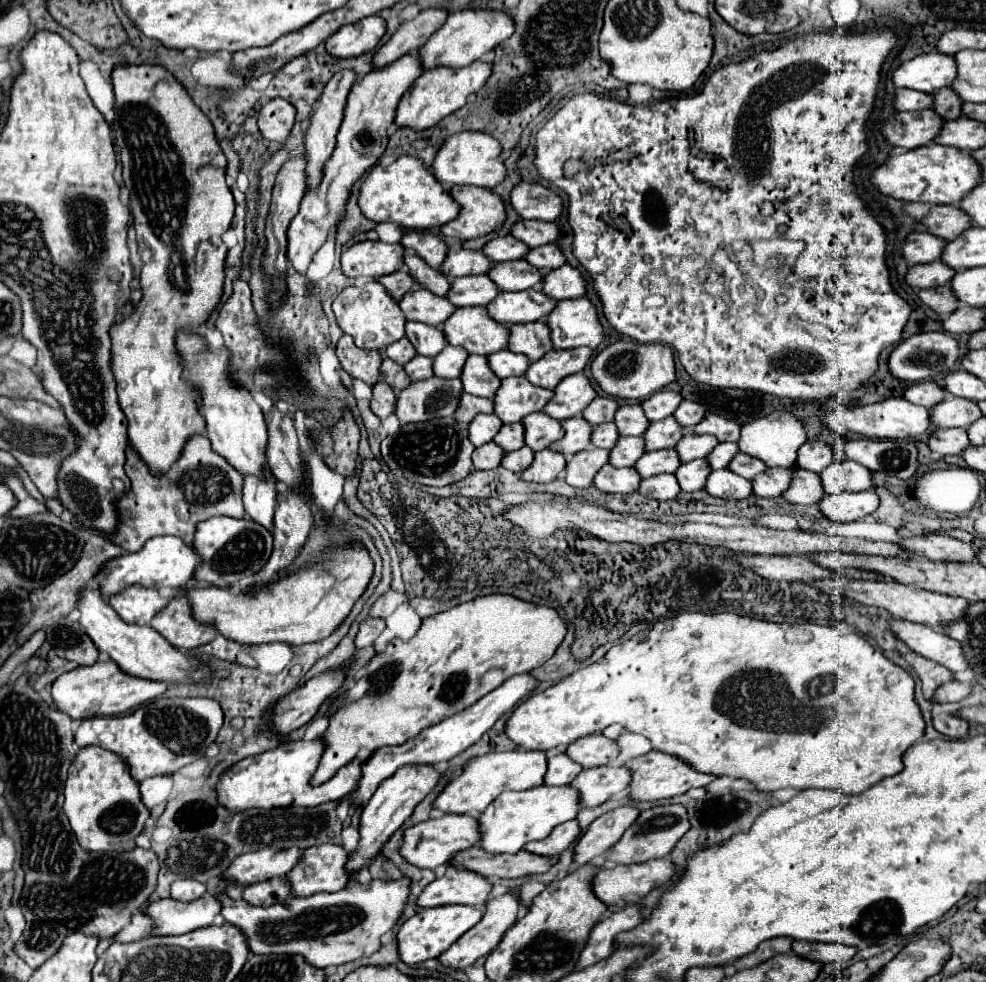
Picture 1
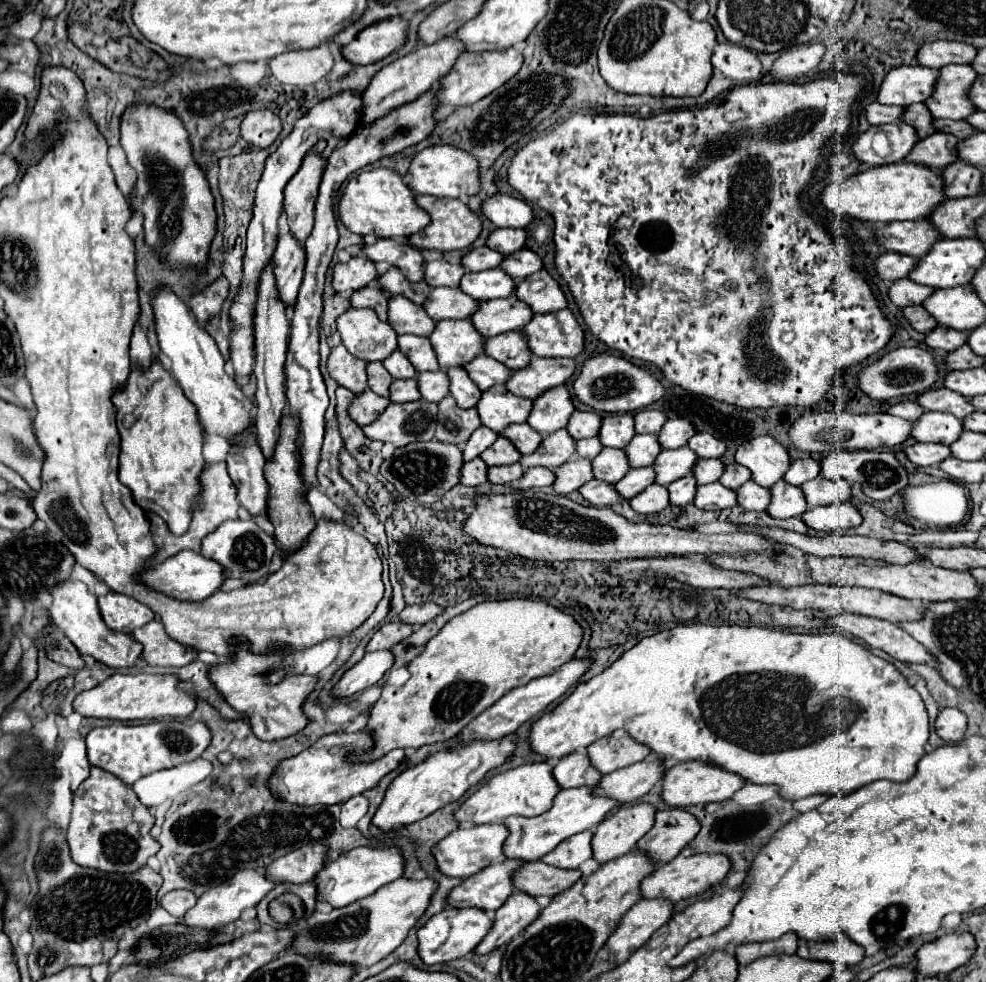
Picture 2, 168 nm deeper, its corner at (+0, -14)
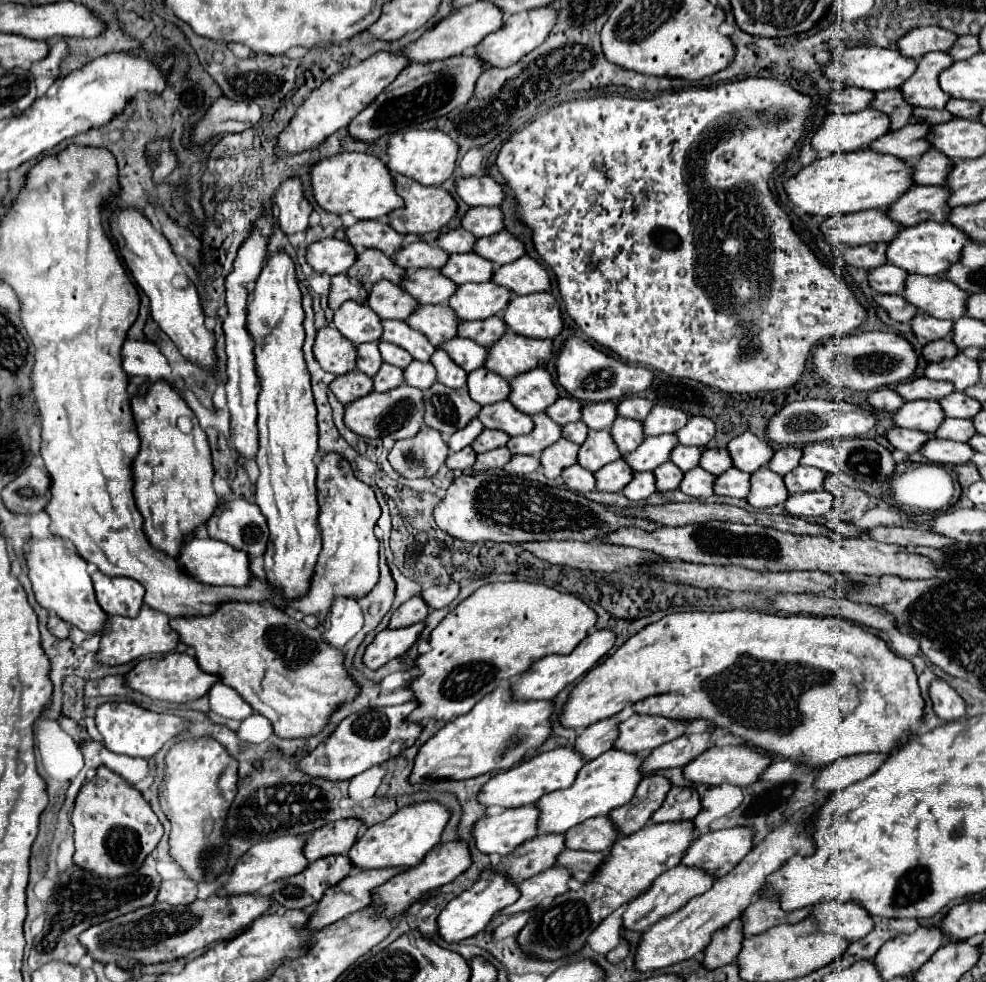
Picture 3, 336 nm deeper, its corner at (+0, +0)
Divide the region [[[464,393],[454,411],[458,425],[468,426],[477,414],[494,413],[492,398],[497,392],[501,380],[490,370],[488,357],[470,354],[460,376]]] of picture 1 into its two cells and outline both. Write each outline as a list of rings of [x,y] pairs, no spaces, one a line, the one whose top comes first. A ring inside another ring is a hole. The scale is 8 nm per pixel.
[[[470,354],[467,357],[460,379],[464,393],[490,399],[501,384],[498,376],[490,370],[488,357],[478,354]]]
[[[461,393],[461,399],[453,415],[458,425],[470,425],[473,418],[476,418],[477,414],[481,413],[494,413],[492,399],[473,396],[473,394],[469,393]]]

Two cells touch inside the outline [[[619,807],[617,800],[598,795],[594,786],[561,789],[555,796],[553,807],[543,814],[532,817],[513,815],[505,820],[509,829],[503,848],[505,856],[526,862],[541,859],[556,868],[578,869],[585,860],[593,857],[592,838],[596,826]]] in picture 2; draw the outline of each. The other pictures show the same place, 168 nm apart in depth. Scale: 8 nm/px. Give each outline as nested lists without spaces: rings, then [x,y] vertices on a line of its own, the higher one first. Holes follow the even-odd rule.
[[[594,786],[561,789],[555,796],[553,807],[543,814],[538,813],[532,817],[513,815],[505,820],[505,826],[509,829],[509,836],[503,848],[505,856],[523,859],[526,862],[539,860],[570,836],[585,830],[596,830],[596,826],[608,817],[609,812],[616,811],[619,807],[620,803],[617,800],[598,795]]]
[[[592,829],[579,832],[570,836],[564,842],[561,842],[555,850],[545,854],[540,858],[545,864],[556,866],[563,869],[578,869],[585,860],[593,857],[592,838],[594,831]]]

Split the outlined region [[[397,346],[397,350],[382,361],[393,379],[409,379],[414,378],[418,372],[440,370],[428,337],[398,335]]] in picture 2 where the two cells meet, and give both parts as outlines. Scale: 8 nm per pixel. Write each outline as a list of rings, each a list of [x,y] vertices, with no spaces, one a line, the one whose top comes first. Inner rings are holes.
[[[414,334],[398,335],[397,346],[397,350],[411,361],[417,372],[440,370],[437,356],[428,337],[414,336]]]
[[[395,350],[382,361],[383,366],[393,379],[409,379],[417,375],[417,370],[412,366],[411,361],[407,360],[399,350]]]

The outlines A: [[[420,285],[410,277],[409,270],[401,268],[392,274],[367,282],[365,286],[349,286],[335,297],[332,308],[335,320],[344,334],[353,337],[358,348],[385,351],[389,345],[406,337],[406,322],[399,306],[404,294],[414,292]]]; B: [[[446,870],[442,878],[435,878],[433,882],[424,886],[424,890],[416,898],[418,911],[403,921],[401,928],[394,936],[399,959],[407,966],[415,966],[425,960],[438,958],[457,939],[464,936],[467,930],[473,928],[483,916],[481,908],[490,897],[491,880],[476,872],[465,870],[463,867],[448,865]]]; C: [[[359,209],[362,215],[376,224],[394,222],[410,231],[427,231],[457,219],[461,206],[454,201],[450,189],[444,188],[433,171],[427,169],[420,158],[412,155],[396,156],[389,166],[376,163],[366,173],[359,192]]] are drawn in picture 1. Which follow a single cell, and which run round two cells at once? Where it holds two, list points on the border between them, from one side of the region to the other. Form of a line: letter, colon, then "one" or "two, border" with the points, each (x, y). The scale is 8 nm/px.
A: two, border (378, 279), (387, 293), (398, 303)
B: two, border (480, 908), (470, 904), (451, 903), (434, 907), (420, 907), (418, 909)
C: one

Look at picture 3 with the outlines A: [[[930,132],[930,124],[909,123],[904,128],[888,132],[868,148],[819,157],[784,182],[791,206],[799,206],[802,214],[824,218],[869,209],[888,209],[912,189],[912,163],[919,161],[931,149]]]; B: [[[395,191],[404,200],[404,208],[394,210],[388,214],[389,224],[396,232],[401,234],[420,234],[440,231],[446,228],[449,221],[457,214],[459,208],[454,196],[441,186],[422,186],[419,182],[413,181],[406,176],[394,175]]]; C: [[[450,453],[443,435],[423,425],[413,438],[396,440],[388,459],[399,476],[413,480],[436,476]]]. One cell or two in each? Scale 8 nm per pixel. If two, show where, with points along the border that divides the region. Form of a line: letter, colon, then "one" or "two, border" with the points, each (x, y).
A: two, border (869, 148), (889, 153), (911, 163)
B: one
C: one

